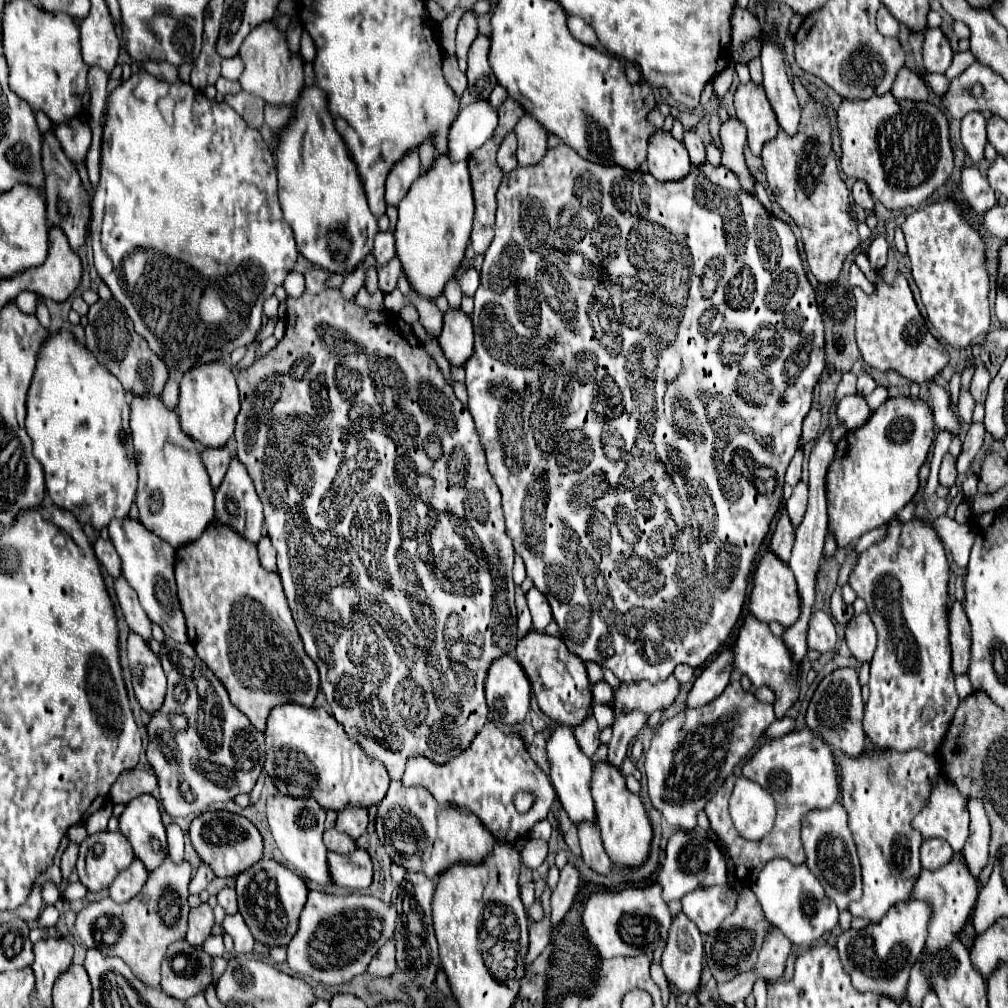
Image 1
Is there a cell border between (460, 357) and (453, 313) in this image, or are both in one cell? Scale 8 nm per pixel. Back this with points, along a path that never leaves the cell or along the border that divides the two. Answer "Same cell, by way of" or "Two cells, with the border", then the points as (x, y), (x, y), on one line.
Same cell, by way of (460, 334)

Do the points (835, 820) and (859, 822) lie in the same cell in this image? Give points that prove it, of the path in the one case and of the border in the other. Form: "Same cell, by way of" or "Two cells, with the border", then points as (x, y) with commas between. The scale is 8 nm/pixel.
Two cells, with the border (840, 801), (846, 809), (850, 832), (852, 833), (861, 862), (863, 896), (860, 901), (856, 902)

